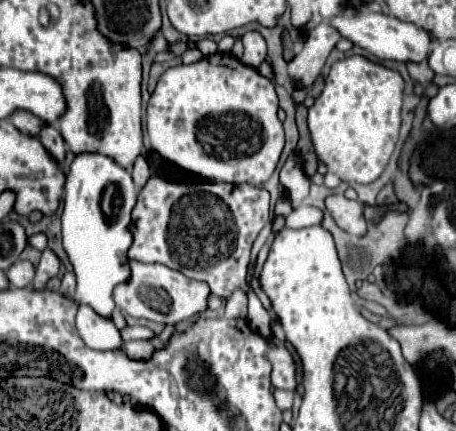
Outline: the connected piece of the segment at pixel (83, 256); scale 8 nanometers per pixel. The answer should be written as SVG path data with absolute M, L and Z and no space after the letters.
M78 154L66 176L60 220L62 246L78 280L74 300L90 306L102 318L112 318L112 292L130 276L128 248L132 246L130 224L136 196L132 174L102 154Z

